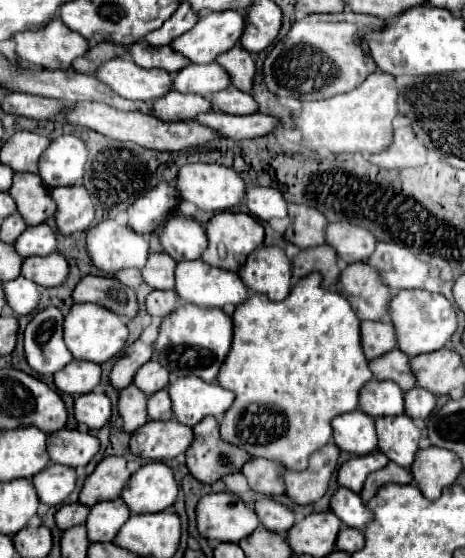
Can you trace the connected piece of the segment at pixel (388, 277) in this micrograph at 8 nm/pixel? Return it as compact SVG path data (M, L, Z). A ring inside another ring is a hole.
M378 241L366 263L380 273L380 279L392 291L420 289L428 277L428 265L398 243Z

